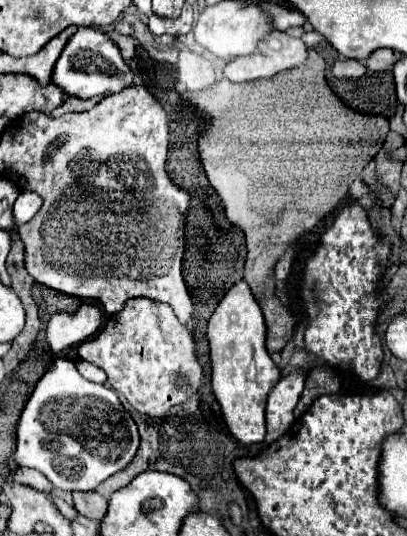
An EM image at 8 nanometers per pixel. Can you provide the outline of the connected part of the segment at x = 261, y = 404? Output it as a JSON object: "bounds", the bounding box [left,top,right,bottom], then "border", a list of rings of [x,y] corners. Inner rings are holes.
{"bounds":[207,281,281,445],"border":[[[245,281],[235,283],[225,293],[225,297],[219,301],[219,305],[213,311],[209,325],[207,325],[207,339],[209,339],[209,355],[211,355],[211,387],[221,405],[221,413],[223,413],[223,419],[225,419],[229,431],[245,445],[261,443],[265,439],[267,391],[275,387],[281,373],[277,371],[275,363],[271,361],[267,349],[265,349],[265,321],[263,321],[261,309],[257,307],[257,301],[253,299],[249,285]]]}

